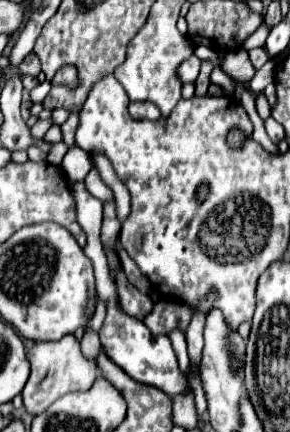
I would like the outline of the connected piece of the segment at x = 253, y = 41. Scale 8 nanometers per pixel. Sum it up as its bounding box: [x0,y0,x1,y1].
[243,24,269,50]

